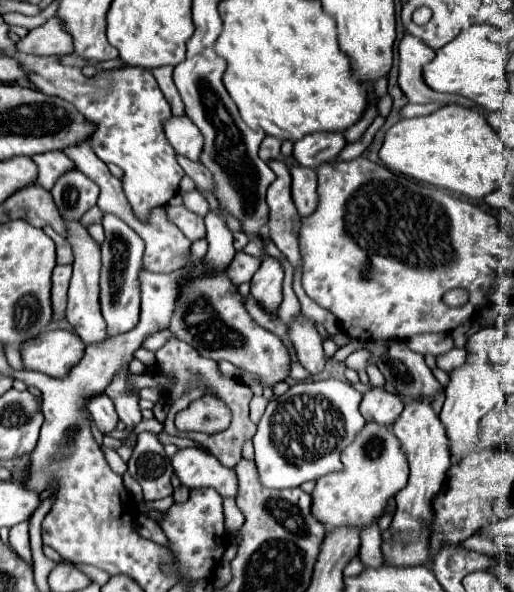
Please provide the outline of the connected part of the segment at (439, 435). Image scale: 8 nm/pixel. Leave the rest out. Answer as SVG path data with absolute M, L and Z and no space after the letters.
M415 399L405 405L403 413L393 423L395 435L401 439L407 461L409 461L409 481L407 485L395 495L397 511L393 515L391 527L383 533L383 555L385 563L389 565L427 565L429 557L429 521L431 521L431 499L437 489L443 487L445 475L451 463L449 451L449 437L445 431L443 421L433 411L433 405L427 399Z

